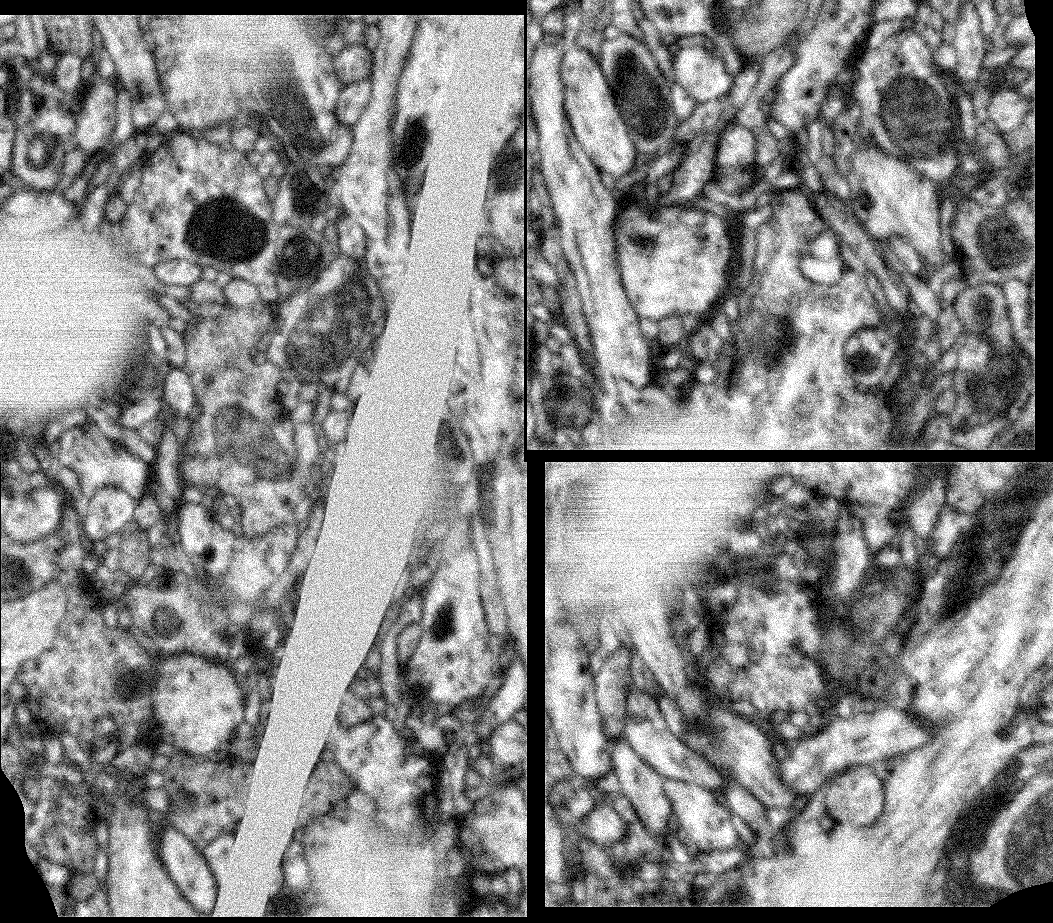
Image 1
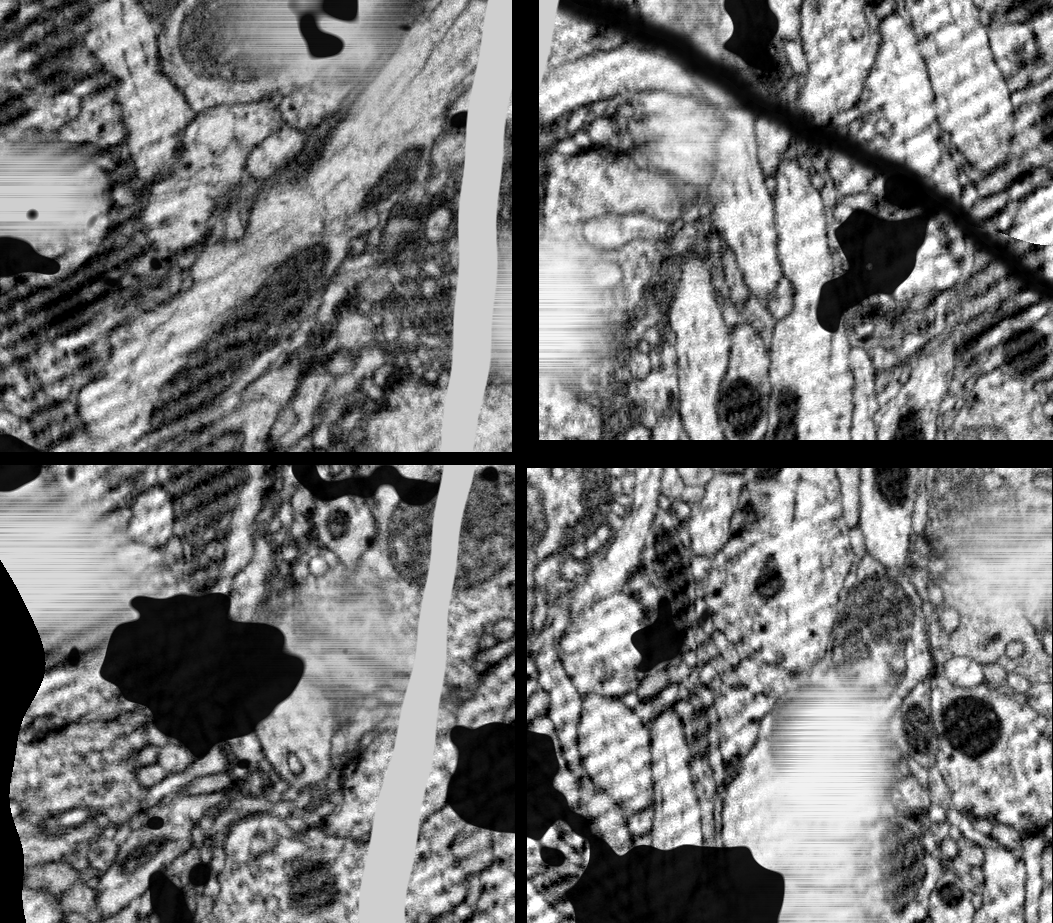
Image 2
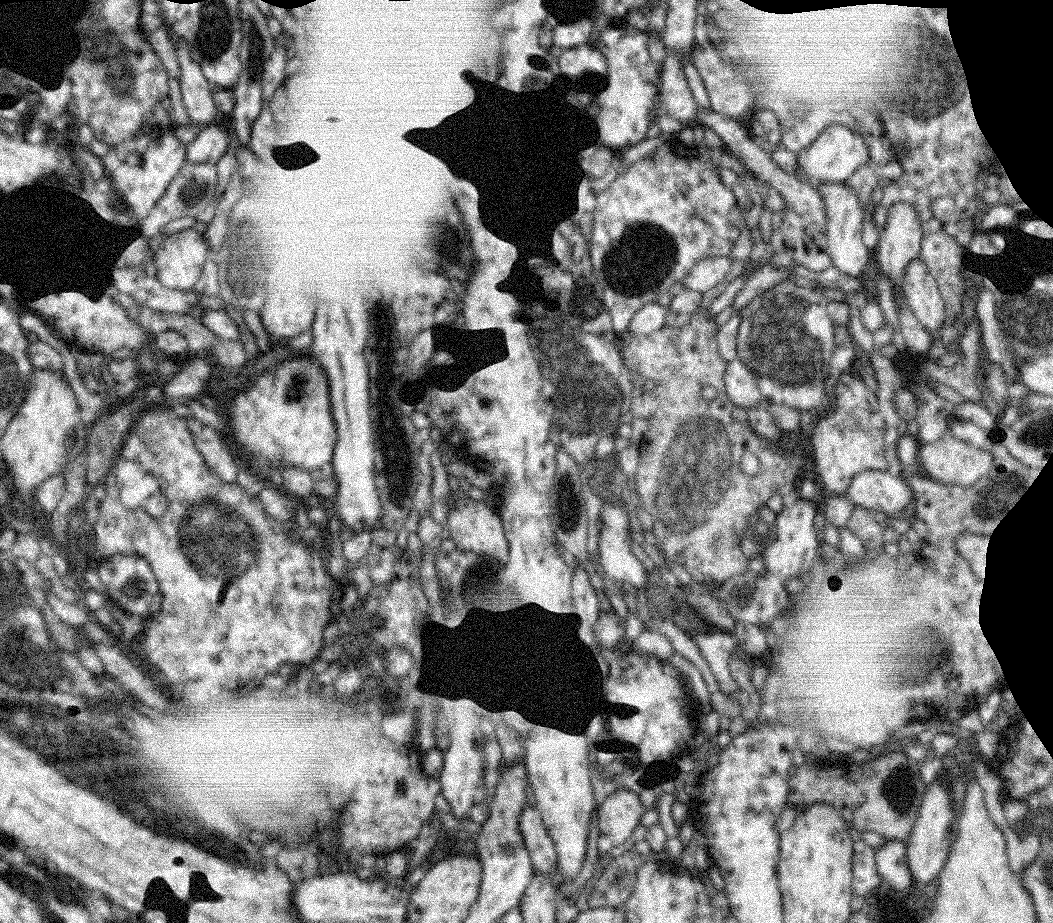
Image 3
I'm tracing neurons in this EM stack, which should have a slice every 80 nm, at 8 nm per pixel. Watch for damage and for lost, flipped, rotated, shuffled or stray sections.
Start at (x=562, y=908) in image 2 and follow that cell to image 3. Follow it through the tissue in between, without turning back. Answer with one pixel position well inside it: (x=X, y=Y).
(x=190, y=191)

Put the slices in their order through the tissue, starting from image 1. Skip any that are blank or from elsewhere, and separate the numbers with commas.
1, 3, 2

